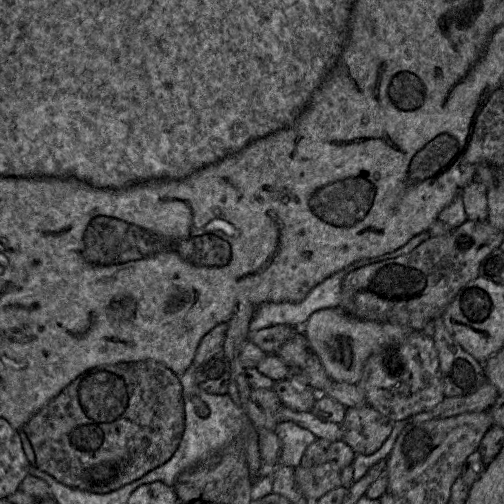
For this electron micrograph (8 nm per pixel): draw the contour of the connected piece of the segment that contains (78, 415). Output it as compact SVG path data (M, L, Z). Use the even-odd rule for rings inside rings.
M139 360L102 365L91 368L70 382L56 397L35 413L24 426L24 431L34 450L36 467L54 477L60 483L98 494L115 491L162 465L176 451L185 428L183 388L180 376L155 360Z

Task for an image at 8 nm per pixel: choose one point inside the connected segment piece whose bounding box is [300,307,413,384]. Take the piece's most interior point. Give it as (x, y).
(343, 343)

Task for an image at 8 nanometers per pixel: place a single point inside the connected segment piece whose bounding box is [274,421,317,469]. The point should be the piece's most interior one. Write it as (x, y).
(294, 440)

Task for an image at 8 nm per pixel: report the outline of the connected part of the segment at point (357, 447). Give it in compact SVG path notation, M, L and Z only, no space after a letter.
M366 404L347 408L340 427L342 441L356 455L371 455L378 451L390 436L393 423Z

